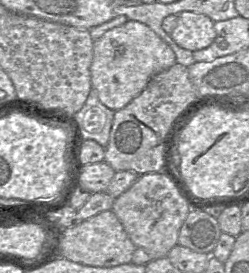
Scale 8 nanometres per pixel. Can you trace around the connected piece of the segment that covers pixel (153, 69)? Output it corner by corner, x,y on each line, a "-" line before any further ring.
131,20
108,30
94,41
91,86
104,106
118,111
136,98
153,76
176,63
175,54
167,43
147,25

